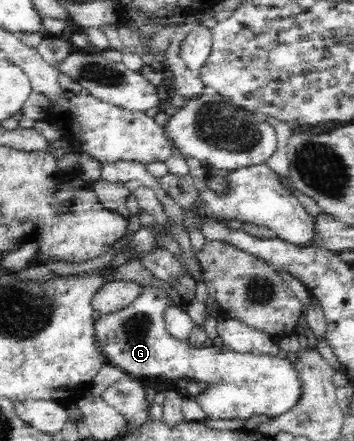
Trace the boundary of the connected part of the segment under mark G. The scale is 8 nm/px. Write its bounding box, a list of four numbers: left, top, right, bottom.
[94,286,304,421]

